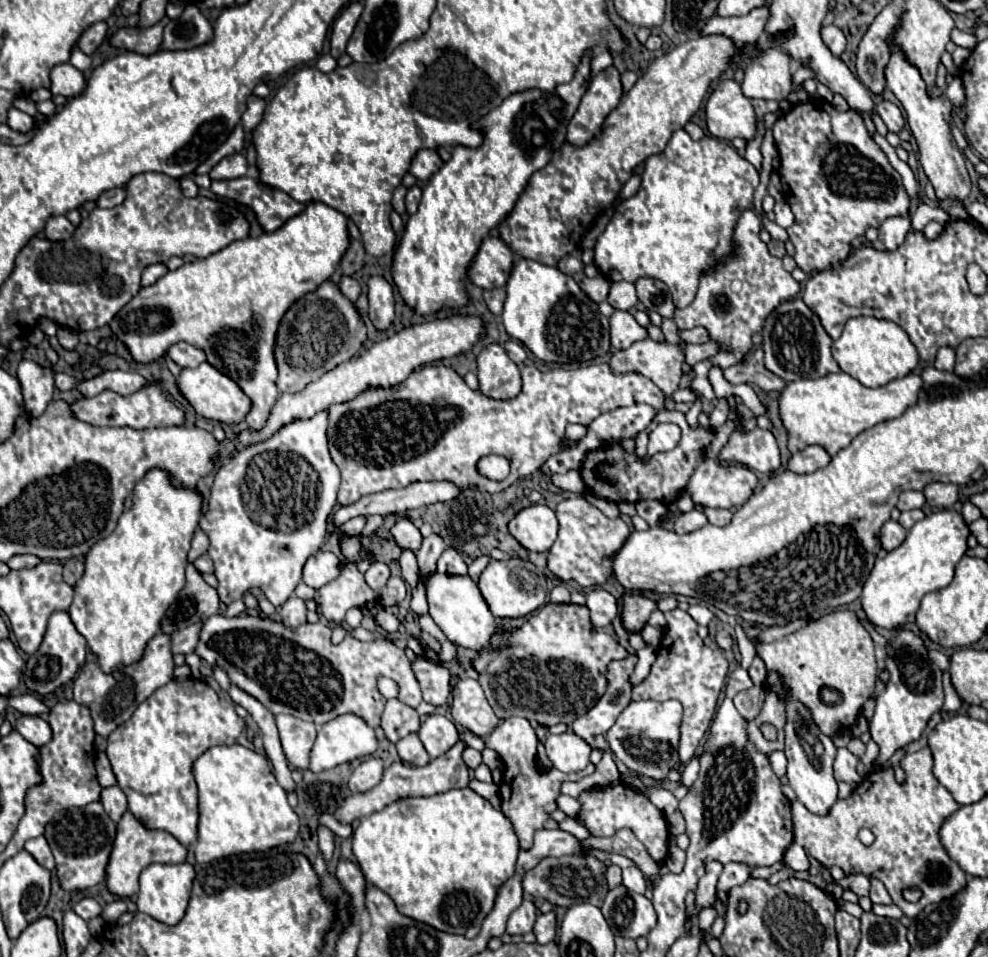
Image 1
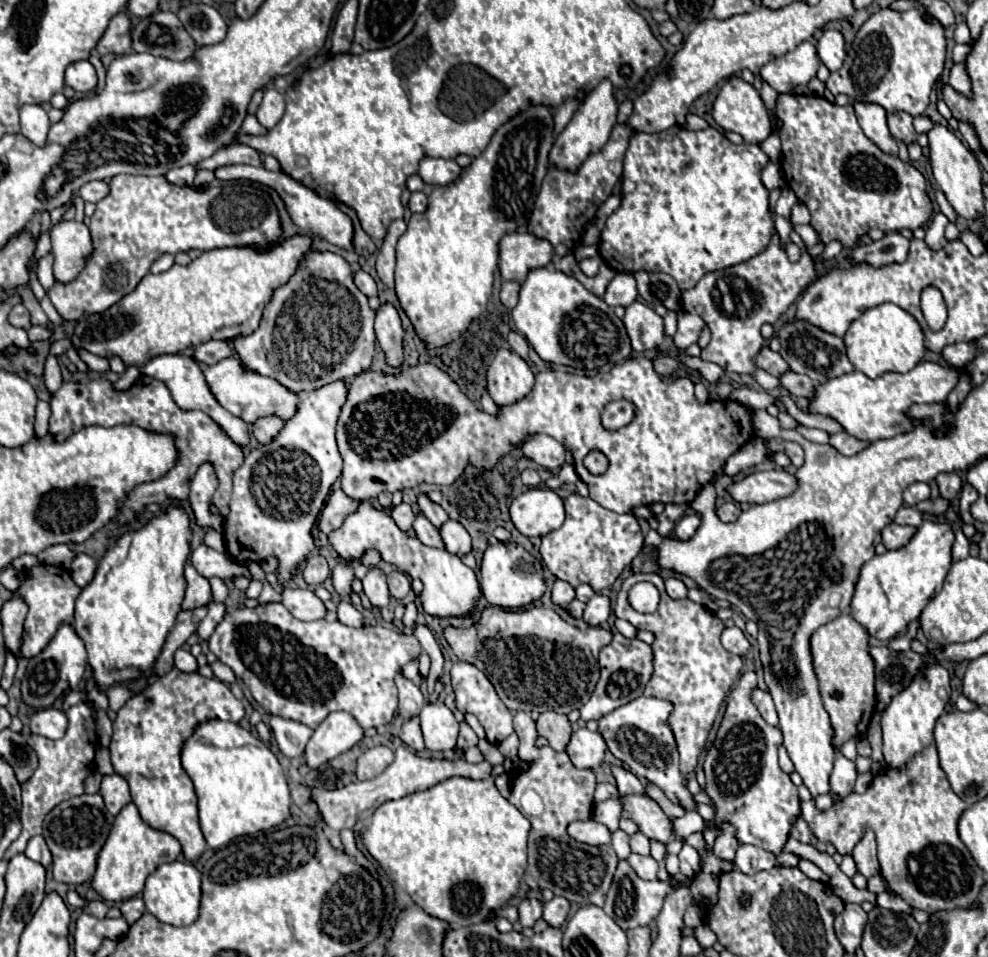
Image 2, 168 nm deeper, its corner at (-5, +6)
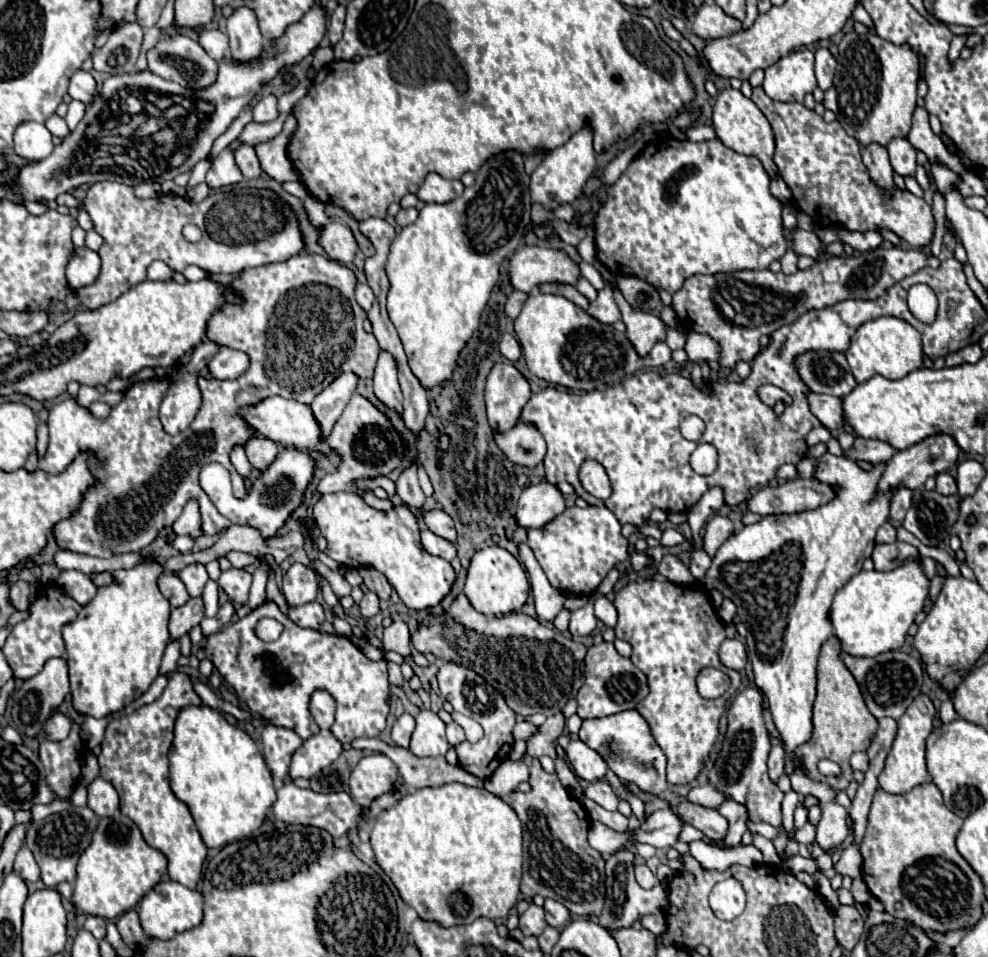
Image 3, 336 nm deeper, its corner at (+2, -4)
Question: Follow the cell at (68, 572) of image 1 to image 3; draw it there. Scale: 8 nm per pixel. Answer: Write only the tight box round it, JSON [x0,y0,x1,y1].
[57,570,97,606]

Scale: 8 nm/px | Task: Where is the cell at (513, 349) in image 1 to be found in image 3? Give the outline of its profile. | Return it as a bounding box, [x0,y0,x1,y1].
[499,334,521,362]

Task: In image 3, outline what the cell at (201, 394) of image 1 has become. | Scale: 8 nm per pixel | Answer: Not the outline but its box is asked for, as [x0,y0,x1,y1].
[243,396,329,454]

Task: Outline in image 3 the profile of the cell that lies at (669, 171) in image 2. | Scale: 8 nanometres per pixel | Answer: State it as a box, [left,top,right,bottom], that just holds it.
[595,138,789,294]

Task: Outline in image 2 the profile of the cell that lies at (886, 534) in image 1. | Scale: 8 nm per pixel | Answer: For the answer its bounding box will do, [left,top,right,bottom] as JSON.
[882,524,916,550]

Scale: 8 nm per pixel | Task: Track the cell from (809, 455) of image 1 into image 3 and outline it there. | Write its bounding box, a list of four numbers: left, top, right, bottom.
[847,438,895,464]

